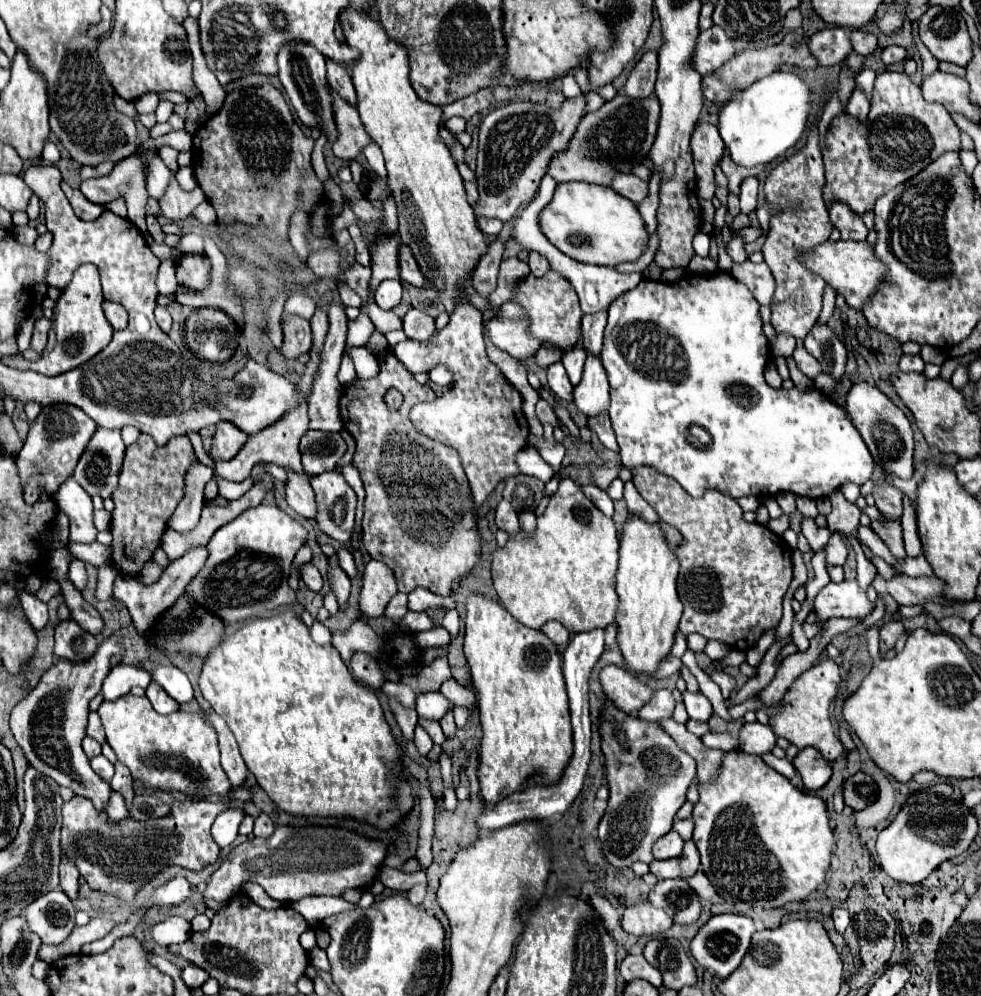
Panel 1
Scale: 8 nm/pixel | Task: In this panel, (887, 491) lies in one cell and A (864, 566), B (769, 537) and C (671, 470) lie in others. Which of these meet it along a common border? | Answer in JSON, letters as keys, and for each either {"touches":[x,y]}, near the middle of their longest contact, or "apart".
{"A":"apart","B":"apart","C":{"touches":[872,472]}}

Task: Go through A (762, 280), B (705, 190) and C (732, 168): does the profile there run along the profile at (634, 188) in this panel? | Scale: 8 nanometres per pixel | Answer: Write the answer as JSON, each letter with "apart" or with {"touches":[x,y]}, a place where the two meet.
{"A":"apart","B":"apart","C":"apart"}

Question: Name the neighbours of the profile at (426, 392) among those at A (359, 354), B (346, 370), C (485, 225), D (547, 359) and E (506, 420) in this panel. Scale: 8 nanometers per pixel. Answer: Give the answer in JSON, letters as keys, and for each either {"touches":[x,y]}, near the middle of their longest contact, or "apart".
{"A":{"touches":[373,376]},"B":{"touches":[349,382]},"C":"apart","D":"apart","E":{"touches":[444,444]}}

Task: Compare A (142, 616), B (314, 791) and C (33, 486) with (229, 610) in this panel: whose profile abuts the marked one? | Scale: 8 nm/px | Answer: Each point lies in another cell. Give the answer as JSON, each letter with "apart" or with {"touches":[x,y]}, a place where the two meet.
{"A":{"touches":[198,571]},"B":{"touches":[254,617]},"C":"apart"}

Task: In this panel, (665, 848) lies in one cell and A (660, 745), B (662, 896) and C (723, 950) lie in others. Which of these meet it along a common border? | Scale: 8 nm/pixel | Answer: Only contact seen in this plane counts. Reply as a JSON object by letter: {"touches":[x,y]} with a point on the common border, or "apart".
{"A":{"touches":[657,840]},"B":"apart","C":"apart"}

